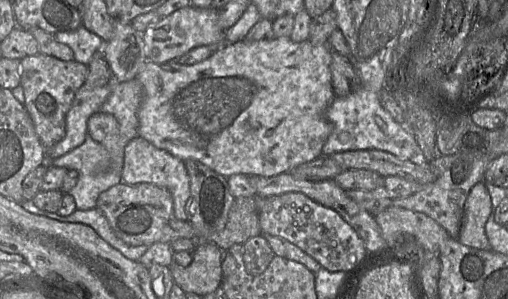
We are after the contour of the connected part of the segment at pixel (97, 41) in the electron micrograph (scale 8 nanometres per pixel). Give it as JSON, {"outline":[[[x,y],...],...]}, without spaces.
{"outline":[[[83,24],[73,31],[57,32],[55,39],[69,46],[74,53],[74,61],[88,66],[92,56],[102,50],[105,42],[96,34],[87,30]]]}

